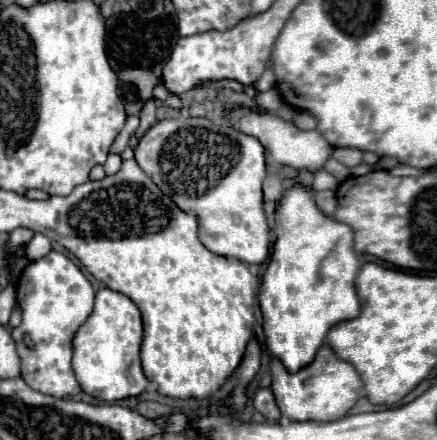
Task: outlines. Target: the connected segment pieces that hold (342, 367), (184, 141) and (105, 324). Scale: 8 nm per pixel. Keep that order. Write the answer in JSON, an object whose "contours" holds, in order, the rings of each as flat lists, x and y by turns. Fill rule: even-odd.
{"contours":[[[322,346,316,352,316,358,312,364,300,368,298,372,288,372,284,364,278,358,270,360,272,370,272,392,278,402,278,408,282,416,304,422,304,420,316,420,316,422,332,422,338,418,344,418,346,412,356,404,362,382,356,374,354,366,340,360,330,346]],[[178,118,154,124,134,152,152,182,184,212,196,214,198,236,208,250,244,264,268,258,270,228,262,208,266,160,258,138,208,118]],[[110,288,98,290,94,312,74,338,72,368,82,390,100,402,118,402,140,396,150,384,140,364,140,342,142,316,136,304]]]}

